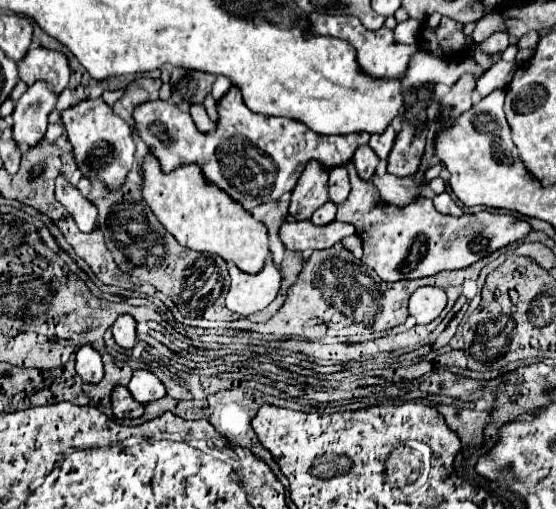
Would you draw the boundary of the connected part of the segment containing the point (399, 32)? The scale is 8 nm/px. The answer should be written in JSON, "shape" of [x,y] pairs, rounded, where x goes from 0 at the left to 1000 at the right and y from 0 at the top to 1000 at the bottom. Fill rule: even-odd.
{"shape":[[[732,37],[725,45],[718,45],[710,57],[707,57],[710,73],[728,84],[728,88],[743,88],[750,84],[750,69],[754,69],[754,41],[746,37]]]}

